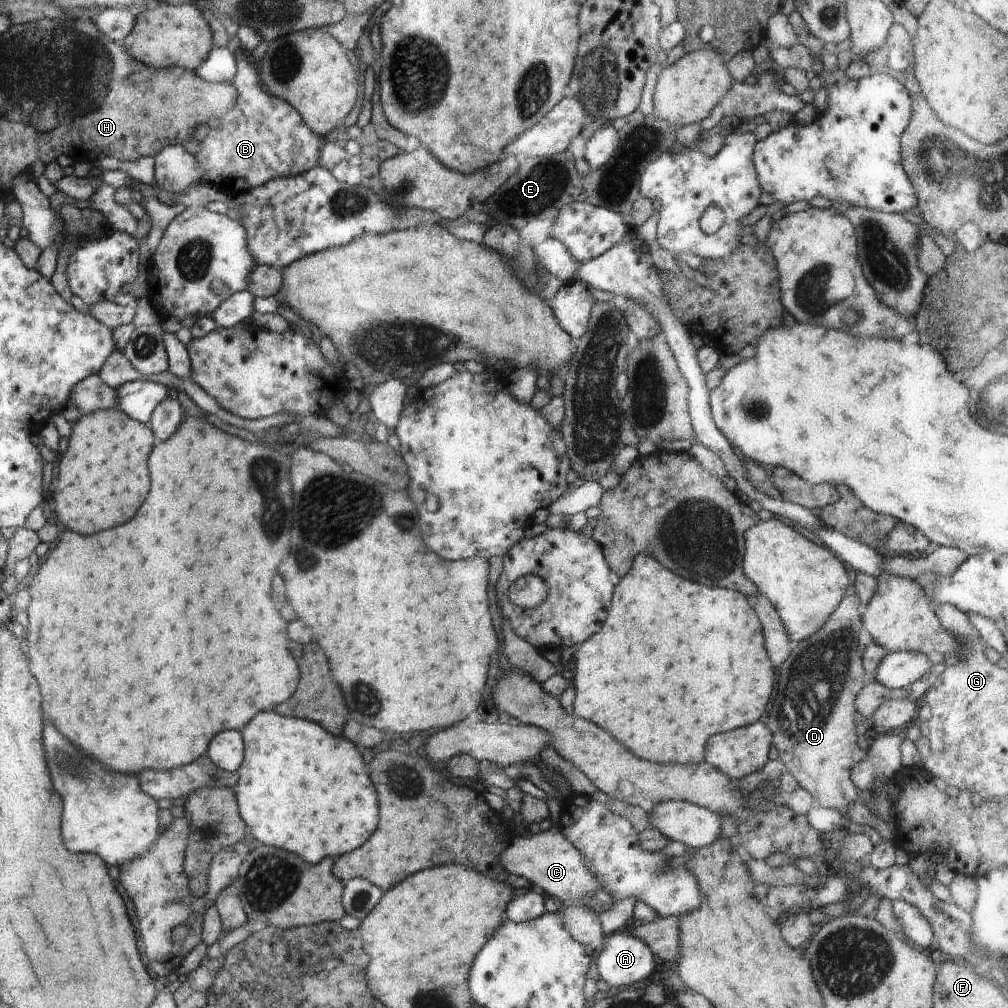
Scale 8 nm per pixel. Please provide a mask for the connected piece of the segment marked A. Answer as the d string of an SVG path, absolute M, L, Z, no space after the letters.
M626 933L606 937L596 956L596 964L602 979L610 987L642 984L658 968L652 950Z

